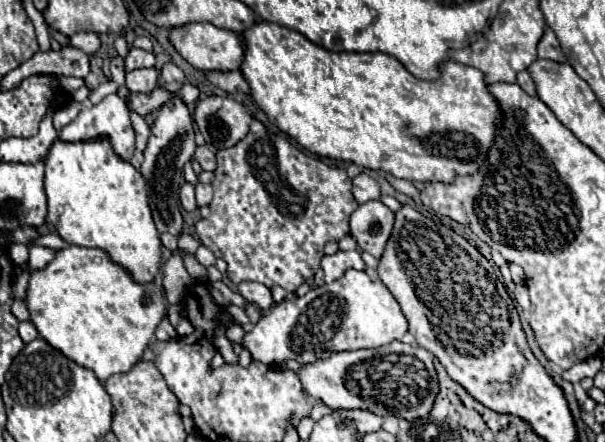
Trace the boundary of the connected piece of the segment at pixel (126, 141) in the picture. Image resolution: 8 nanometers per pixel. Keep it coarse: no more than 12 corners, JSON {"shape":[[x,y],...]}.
{"shape":[[117,94],[81,114],[59,140],[107,138],[121,160],[135,152],[129,108]]}

